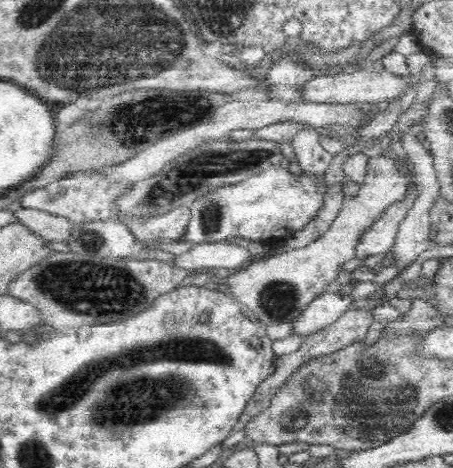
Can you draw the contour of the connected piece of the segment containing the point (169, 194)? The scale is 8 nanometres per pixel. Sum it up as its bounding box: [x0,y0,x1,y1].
[119,134,283,216]

